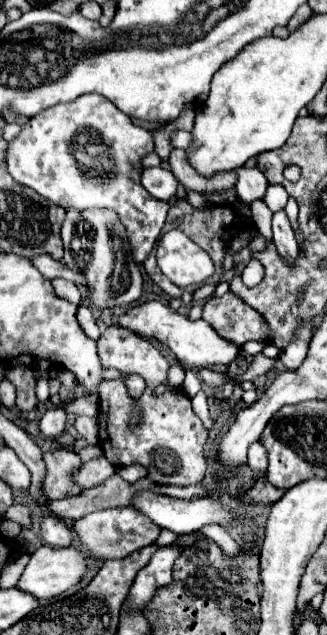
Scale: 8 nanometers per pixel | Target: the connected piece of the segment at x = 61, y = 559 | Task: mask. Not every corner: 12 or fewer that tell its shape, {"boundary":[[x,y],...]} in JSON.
{"boundary":[[40,546],[16,584],[38,600],[80,582],[86,554]]}

